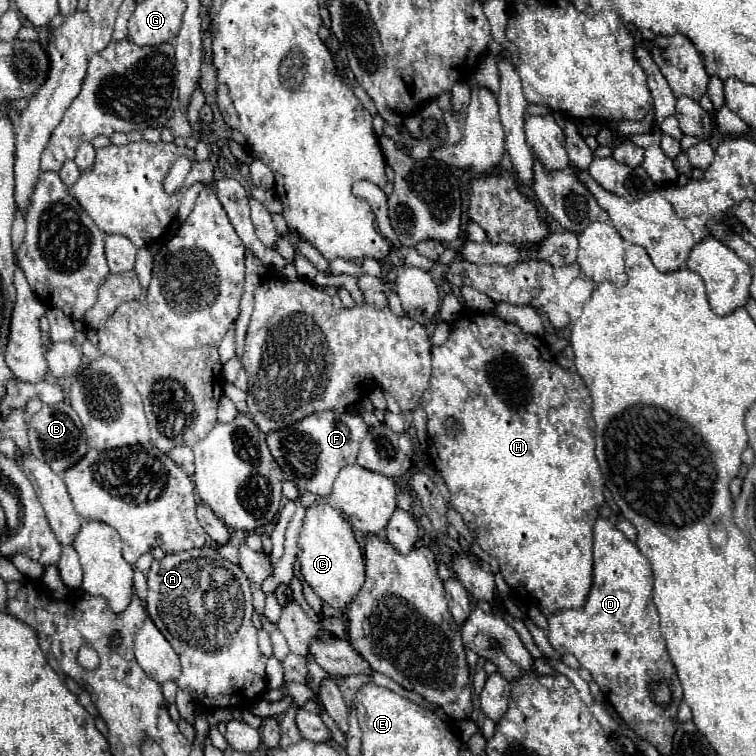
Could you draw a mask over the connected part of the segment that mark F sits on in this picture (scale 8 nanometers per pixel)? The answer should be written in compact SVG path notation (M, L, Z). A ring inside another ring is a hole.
M326 410L326 412L314 412L292 426L266 434L266 442L268 442L270 454L282 468L286 480L294 482L300 490L306 490L318 496L328 496L332 492L332 484L338 472L344 466L350 466L356 462L356 454L358 454L360 442L366 436L366 430L368 426L360 416L354 416L350 412Z

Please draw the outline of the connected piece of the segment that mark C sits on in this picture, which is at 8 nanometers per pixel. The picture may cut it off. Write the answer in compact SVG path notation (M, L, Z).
M326 502L306 508L302 530L298 534L298 562L304 580L328 606L346 608L364 584L364 558L360 544L354 538L352 526Z

